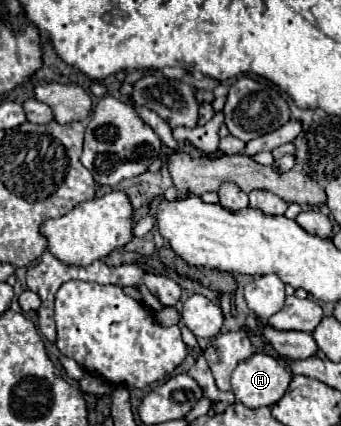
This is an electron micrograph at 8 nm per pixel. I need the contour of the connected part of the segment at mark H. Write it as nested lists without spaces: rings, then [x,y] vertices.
[[[254,354],[232,372],[232,392],[236,402],[248,408],[272,406],[284,396],[290,380],[292,374],[276,358]]]

